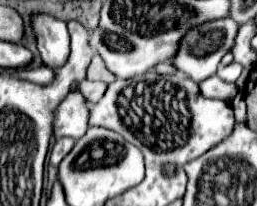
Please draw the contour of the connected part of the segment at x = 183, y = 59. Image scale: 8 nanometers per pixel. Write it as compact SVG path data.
M229 17L191 27L191 31L183 37L183 43L179 43L173 67L183 71L195 83L201 83L203 79L215 75L221 57L233 47L235 33L237 23Z

